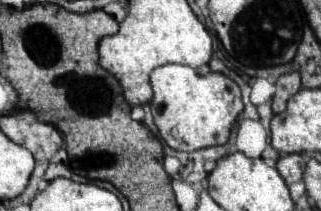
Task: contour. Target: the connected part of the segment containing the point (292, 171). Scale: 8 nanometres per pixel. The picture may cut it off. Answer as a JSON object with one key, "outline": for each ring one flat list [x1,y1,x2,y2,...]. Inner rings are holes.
{"outline":[[285,154,277,160,277,170,287,184,299,182,305,172,305,156,301,154]]}

